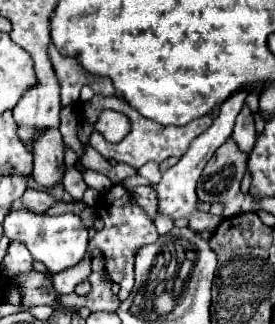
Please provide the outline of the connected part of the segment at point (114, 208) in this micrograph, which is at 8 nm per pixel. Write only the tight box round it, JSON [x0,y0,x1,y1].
[88,185,158,301]

